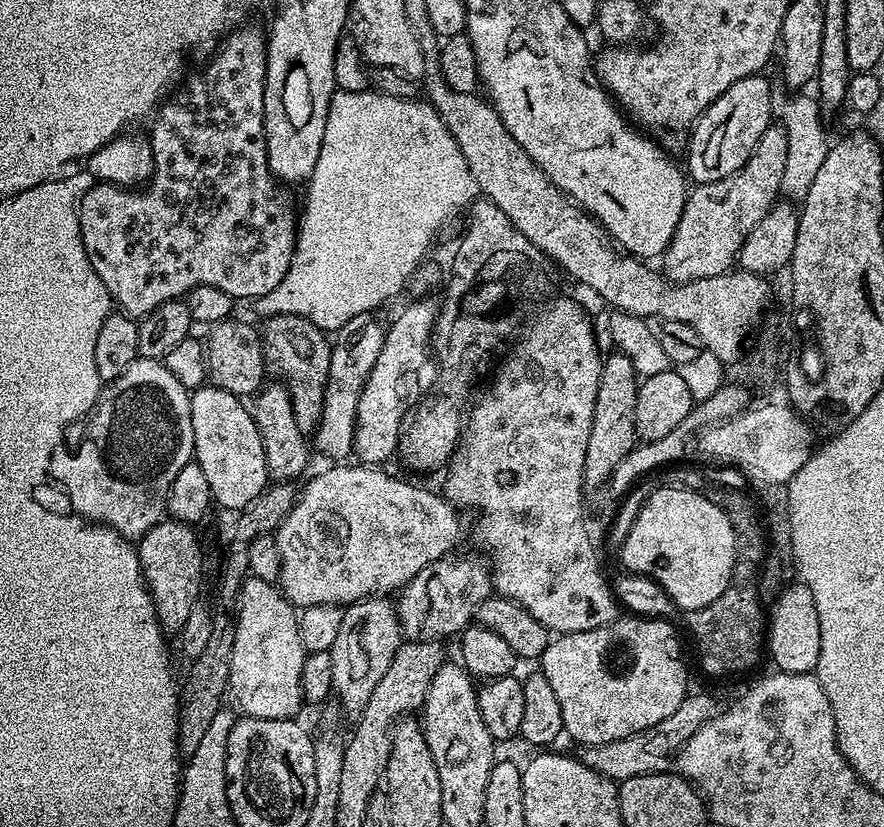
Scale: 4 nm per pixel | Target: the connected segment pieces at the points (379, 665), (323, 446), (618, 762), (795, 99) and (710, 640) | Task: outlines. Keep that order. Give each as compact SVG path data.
M369 598L344 608L342 627L338 630L338 638L334 638L330 652L330 674L335 699L340 699L346 711L358 714L366 702L370 702L374 686L378 686L390 662L394 662L394 654L401 643L400 623L391 599Z
M368 316L350 318L346 326L335 329L334 343L331 345L332 357L330 358L328 382L324 390L324 405L321 410L319 427L314 433L314 448L324 456L329 456L329 461L340 462L343 456L351 457L354 449L352 439L356 433L356 411L358 398L364 389L366 378L378 362L378 354L384 345L385 325L372 320Z
M700 692L689 694L684 697L682 706L670 714L670 718L662 718L658 726L650 726L650 730L642 730L630 738L620 738L618 742L606 744L590 744L579 753L579 760L590 770L602 774L606 779L613 782L638 778L646 774L658 774L669 771L680 752L694 738L694 734L702 727L711 716L718 711L718 704L715 704L706 693Z
M773 85L771 90L771 112L777 123L787 134L787 150L785 171L782 174L781 191L787 195L802 200L810 190L819 167L826 160L826 154L830 147L824 130L822 118L824 118L819 101L812 95L806 96L804 92L790 93L783 85Z
M730 586L714 602L689 611L688 632L696 643L700 664L708 676L728 676L731 672L748 672L766 652L766 608L760 605L760 596L752 586Z

